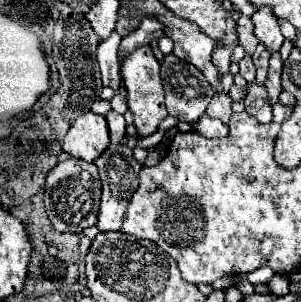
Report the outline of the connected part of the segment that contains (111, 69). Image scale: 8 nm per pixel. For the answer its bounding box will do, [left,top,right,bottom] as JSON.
[97,31,123,91]

